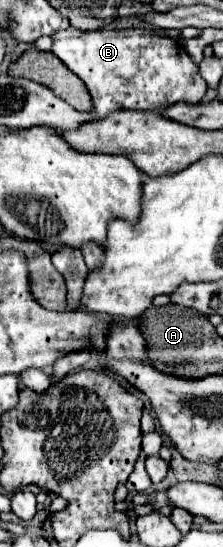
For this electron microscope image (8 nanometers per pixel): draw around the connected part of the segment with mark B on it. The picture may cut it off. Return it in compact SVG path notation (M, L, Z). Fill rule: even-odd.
M141 28L131 30L93 30L83 32L77 38L65 38L55 40L51 52L73 72L77 74L85 86L89 88L89 94L93 98L93 110L99 118L105 118L109 112L133 108L133 110L153 110L153 112L165 112L169 104L185 102L185 104L197 104L201 102L207 84L199 74L199 68L191 62L185 48L167 36L149 34Z

